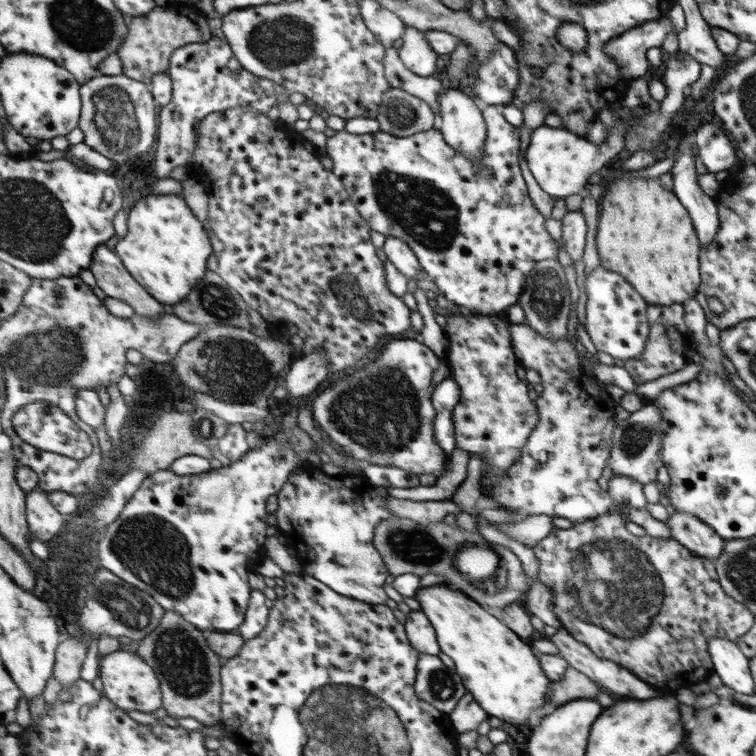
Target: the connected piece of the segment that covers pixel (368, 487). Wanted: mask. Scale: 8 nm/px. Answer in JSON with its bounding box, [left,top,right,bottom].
[274,463,393,605]

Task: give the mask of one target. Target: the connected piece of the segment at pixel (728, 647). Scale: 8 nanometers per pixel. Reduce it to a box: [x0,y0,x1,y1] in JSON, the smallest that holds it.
[708,636,754,694]

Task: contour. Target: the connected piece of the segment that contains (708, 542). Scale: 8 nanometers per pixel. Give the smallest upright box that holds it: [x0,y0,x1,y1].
[665,511,725,562]

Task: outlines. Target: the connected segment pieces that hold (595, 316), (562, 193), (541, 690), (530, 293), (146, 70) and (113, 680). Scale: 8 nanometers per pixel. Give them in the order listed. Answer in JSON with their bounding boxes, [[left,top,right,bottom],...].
[[585,265,649,360],[525,102,626,199],[415,585,553,725],[517,259,572,340],[118,6,213,84],[100,651,164,712]]

